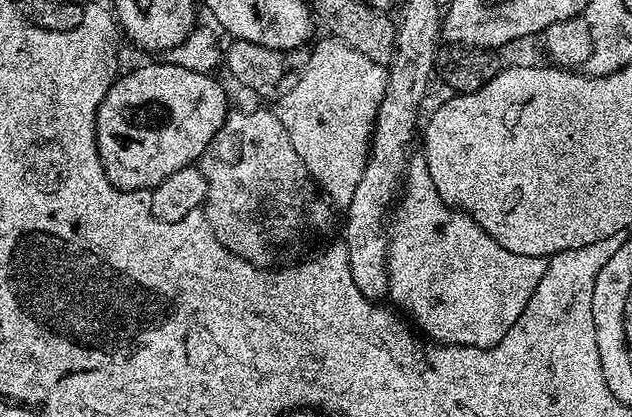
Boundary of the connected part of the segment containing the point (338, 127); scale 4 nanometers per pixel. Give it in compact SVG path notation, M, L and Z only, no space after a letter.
M334 37L326 38L312 49L311 57L304 65L299 80L287 92L284 90L278 96L280 99L277 114L281 125L285 125L285 133L289 133L289 141L293 141L293 149L297 149L297 157L305 161L308 175L336 208L345 209L351 204L357 181L361 181L361 173L367 164L375 114L379 112L379 102L387 92L387 71L384 64L375 63L365 57L365 53L357 53L357 49L345 45L345 41Z

